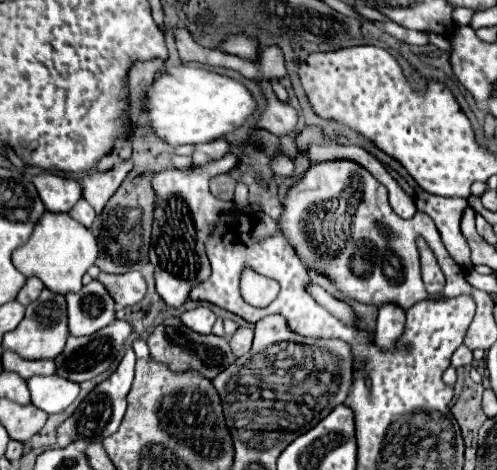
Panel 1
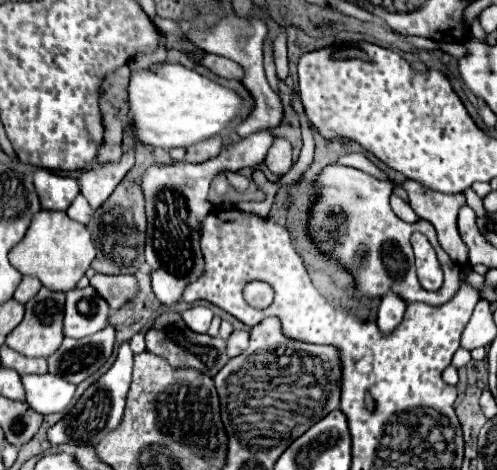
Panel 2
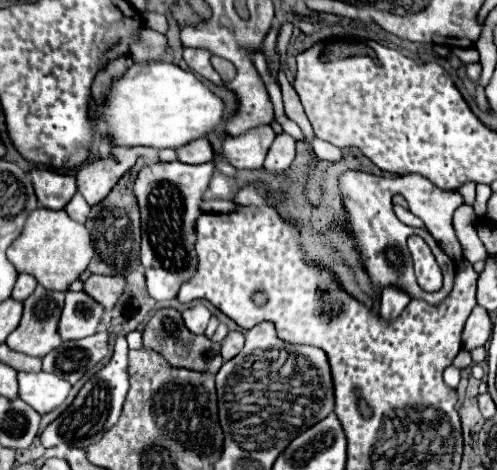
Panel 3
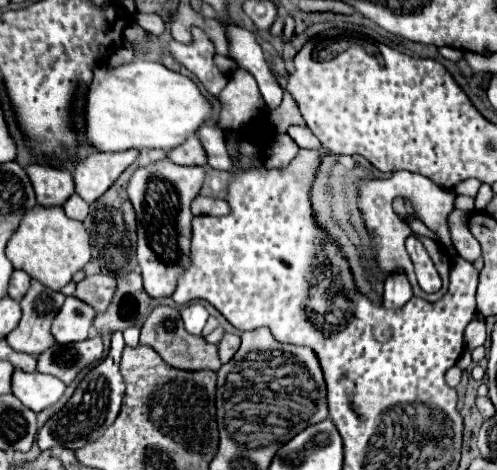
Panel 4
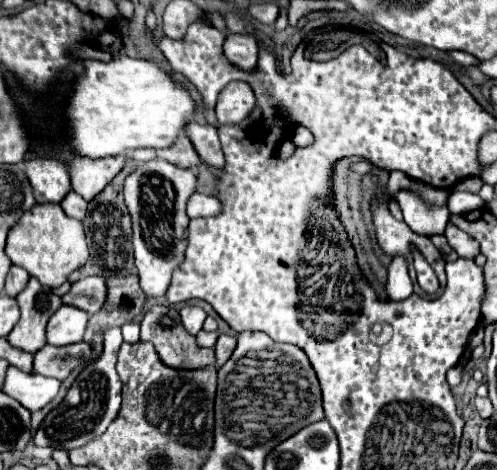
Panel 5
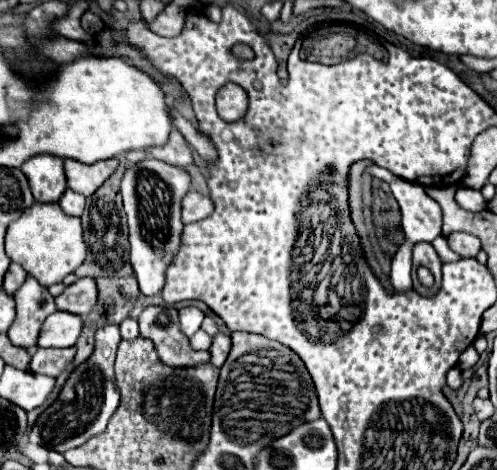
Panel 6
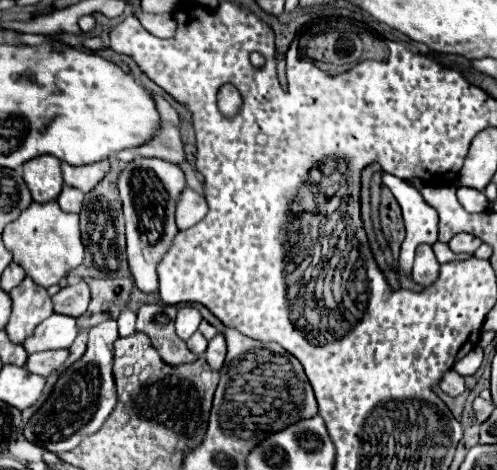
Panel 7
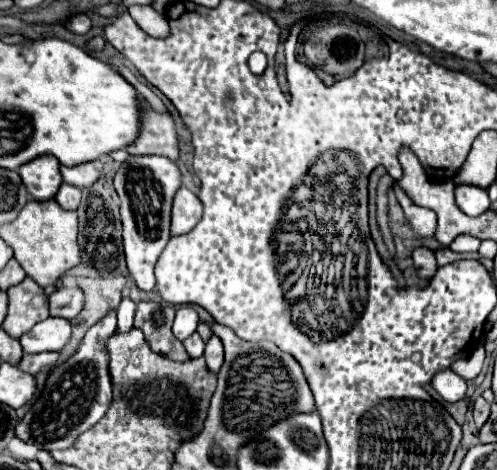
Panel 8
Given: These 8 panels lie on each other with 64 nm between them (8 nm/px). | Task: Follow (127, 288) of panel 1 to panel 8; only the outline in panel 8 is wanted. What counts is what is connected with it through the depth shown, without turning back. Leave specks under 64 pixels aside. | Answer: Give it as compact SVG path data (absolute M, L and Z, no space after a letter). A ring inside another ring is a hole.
M60 288L50 296L50 316L76 318L84 308L84 292L80 288Z

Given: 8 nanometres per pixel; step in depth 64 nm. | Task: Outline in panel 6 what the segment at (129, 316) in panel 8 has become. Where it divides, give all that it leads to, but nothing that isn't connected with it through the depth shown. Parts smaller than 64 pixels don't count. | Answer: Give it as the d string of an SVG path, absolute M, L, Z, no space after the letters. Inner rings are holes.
M128 318L120 324L120 334L124 340L134 340L138 336L138 322L134 318Z

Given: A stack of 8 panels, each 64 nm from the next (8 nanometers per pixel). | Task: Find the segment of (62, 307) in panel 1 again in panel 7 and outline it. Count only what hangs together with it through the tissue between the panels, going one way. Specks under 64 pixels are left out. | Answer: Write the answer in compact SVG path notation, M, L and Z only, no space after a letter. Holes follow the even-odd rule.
M28 276L10 292L10 298L14 306L6 332L14 344L24 344L24 340L34 334L36 326L54 314L52 298L48 296L46 288L38 286Z

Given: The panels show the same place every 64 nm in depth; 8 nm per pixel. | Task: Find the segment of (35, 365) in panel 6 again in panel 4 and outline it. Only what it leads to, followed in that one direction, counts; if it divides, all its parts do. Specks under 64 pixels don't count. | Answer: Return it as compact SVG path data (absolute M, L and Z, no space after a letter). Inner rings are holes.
M90 336L82 342L56 344L48 352L38 356L38 372L52 374L70 384L86 366L92 366L104 358L102 336Z

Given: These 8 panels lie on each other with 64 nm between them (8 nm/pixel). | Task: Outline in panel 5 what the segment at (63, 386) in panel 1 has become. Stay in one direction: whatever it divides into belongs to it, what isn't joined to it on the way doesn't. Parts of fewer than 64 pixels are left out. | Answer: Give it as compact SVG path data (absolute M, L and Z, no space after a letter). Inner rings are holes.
M14 366L8 368L8 376L4 382L2 392L16 398L24 408L36 412L50 404L60 390L60 380L48 378L42 374L26 374Z

